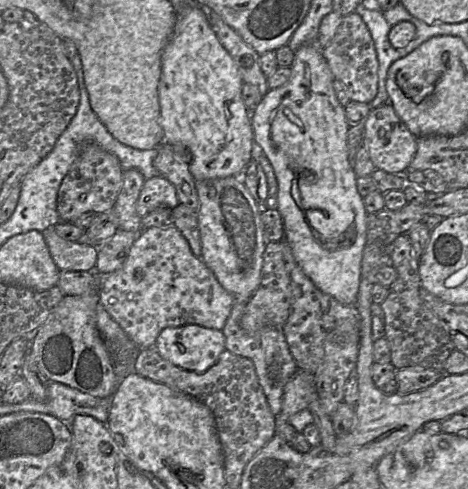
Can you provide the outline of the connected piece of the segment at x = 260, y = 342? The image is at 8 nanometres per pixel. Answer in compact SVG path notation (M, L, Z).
M234 301L230 315L222 332L225 336L225 349L233 354L249 358L255 367L260 386L266 396L271 412L276 416L282 409L284 386L298 370L289 346L286 342L283 328L265 326L254 335L249 335L240 326L240 318L247 302Z

